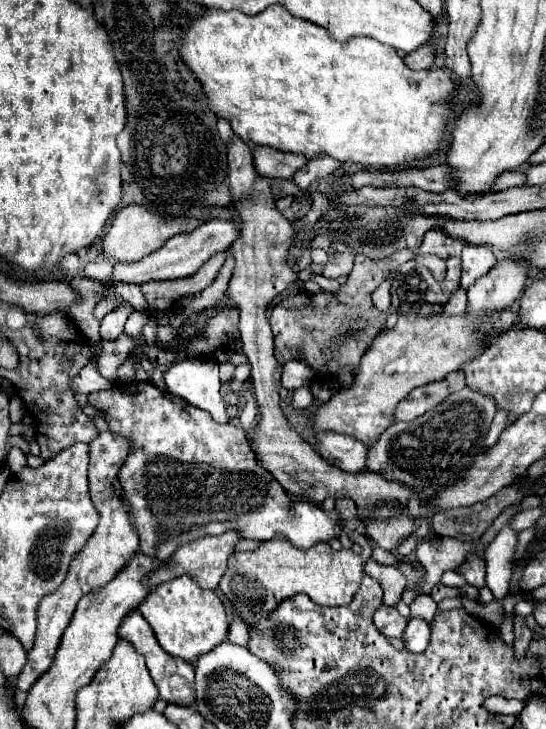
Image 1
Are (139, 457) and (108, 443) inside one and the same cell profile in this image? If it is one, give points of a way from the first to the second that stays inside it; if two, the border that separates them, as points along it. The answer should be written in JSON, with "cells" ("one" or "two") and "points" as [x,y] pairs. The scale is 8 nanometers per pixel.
{"cells":"two","points":[[110,431],[115,435],[122,435],[132,442],[131,452],[119,471],[122,498],[128,505],[129,511]]}

